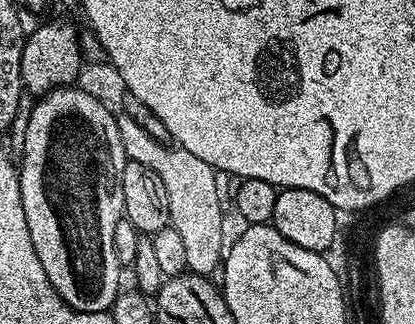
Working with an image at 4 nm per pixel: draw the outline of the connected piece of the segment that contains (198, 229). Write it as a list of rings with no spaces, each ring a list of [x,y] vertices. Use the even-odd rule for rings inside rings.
[[[125,112],[116,118],[127,159],[150,166],[160,174],[169,194],[171,227],[179,231],[187,252],[187,269],[198,275],[213,275],[224,256],[220,221],[224,204],[220,202],[216,170],[183,148],[158,142],[130,114]]]

